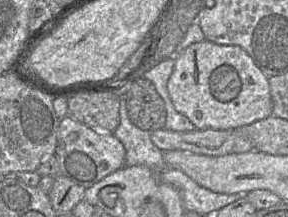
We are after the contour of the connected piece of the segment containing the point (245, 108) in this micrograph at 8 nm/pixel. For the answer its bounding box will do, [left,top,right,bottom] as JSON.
[167,39,272,130]

